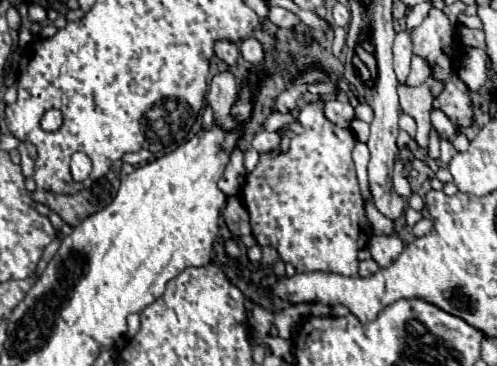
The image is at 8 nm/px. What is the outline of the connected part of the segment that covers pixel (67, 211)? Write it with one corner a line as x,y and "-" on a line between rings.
36,189
32,193
36,203
46,203
52,211
56,211
64,223
76,227
84,217
92,215
101,207
89,200
89,191
84,190
73,195
54,194
44,189

